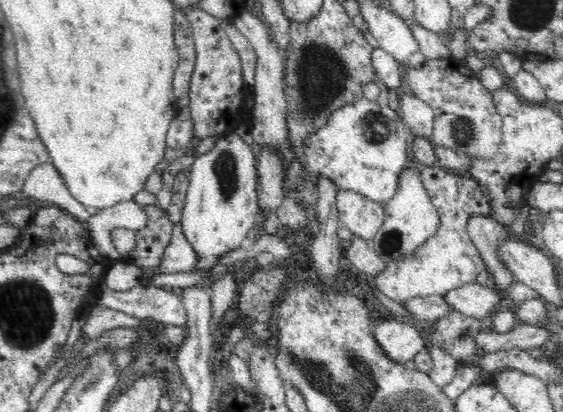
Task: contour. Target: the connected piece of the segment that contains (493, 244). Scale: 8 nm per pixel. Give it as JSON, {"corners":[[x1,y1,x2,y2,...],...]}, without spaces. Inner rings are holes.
{"corners":[[471,215,467,222,467,236,471,238,480,257,483,257,485,269,492,274,491,286,499,292,509,289,516,278,498,257,499,244,512,238,507,226,497,222,492,215]]}

